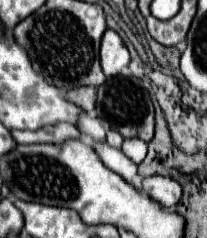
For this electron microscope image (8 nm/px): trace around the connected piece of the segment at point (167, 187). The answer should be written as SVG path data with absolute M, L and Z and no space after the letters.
M152 176L152 178L144 178L142 180L142 190L154 200L158 202L164 210L172 210L182 196L182 188L180 184L176 184L176 180L166 178L166 176Z

